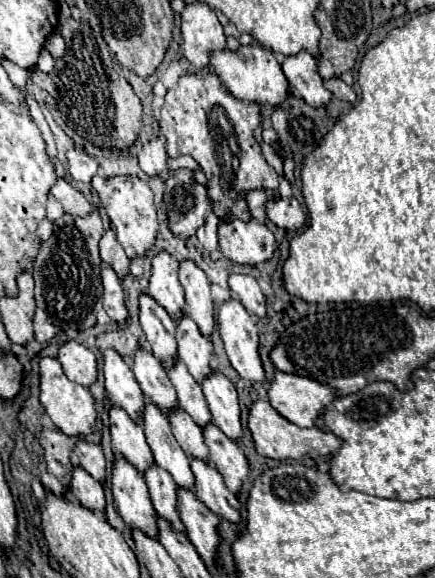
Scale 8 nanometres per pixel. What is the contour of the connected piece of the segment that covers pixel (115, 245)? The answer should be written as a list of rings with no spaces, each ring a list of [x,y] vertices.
[[[113,229],[105,231],[99,247],[101,247],[101,259],[107,265],[111,265],[111,269],[117,273],[119,279],[123,279],[129,273],[129,257],[125,255],[123,247],[115,239],[115,231]]]

